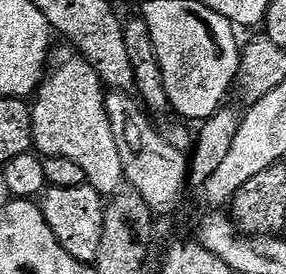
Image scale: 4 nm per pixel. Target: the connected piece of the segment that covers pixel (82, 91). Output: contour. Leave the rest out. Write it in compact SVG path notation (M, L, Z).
M71 58L61 67L53 71L51 68L35 92L31 104L32 142L41 156L53 160L70 157L70 161L78 164L79 174L88 178L85 179L87 186L95 189L101 197L111 197L121 190L125 177L122 157L118 157L118 145L114 145L114 133L104 108L106 88L96 70L84 58Z

